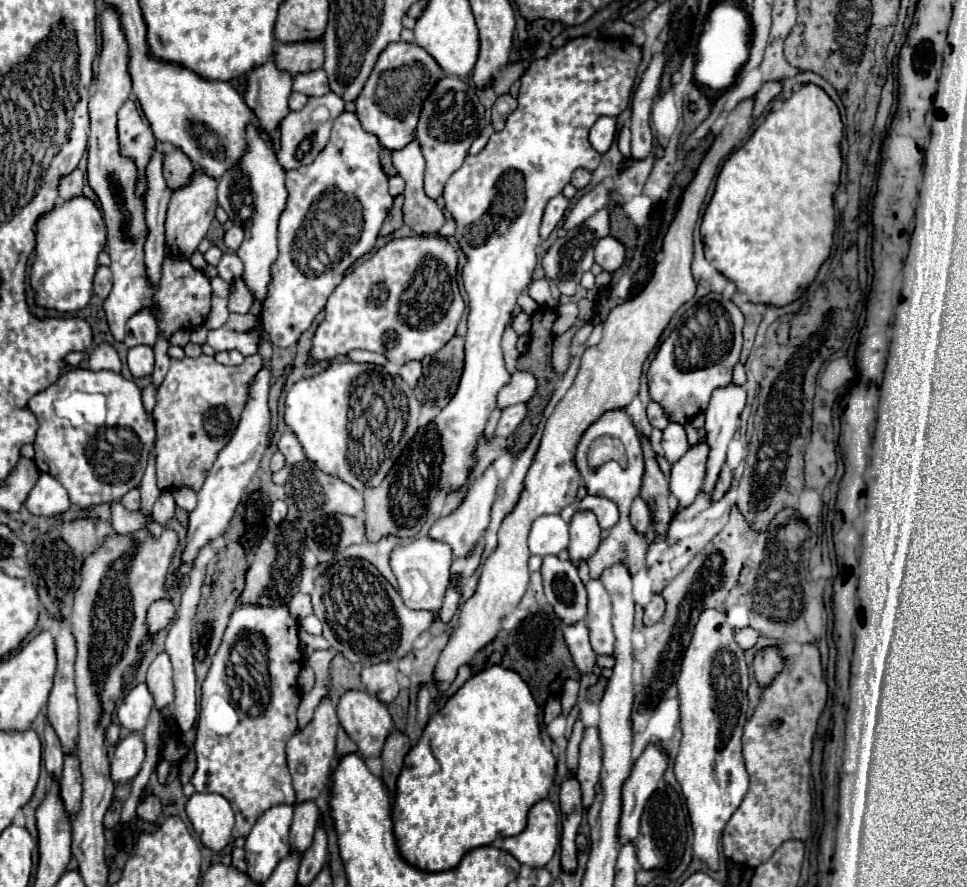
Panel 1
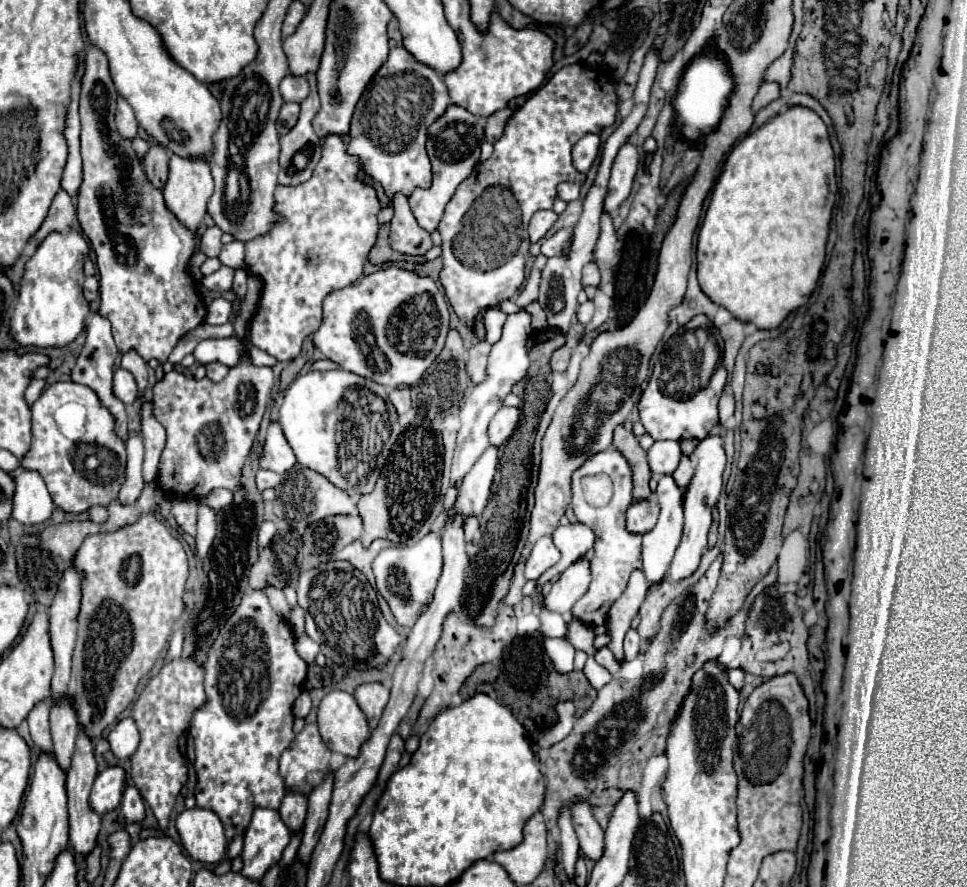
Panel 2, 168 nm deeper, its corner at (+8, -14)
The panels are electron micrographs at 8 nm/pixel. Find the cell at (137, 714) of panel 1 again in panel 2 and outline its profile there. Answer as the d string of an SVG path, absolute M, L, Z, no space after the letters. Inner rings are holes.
M131 717L121 719L121 721L111 729L107 741L109 741L111 751L113 751L113 755L115 755L117 759L121 759L121 761L123 761L123 759L129 759L129 757L135 753L137 745L139 745L139 731L137 731L137 727L135 727L135 721L133 721Z

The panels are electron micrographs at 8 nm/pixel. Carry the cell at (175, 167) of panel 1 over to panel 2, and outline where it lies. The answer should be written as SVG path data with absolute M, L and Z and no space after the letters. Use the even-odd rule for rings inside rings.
M153 145L143 157L143 165L149 181L155 187L163 189L163 185L167 183L167 171L169 171L169 151L165 151L159 145Z

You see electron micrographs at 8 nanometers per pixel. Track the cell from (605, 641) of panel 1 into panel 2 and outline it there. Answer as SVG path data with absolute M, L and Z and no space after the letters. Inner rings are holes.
M607 647L599 649L599 651L597 651L597 655L595 655L595 659L597 659L597 663L599 663L599 665L603 665L609 673L619 671L619 667L621 667L621 661L617 661L617 659L615 659L615 655L611 653L611 649L607 649Z

